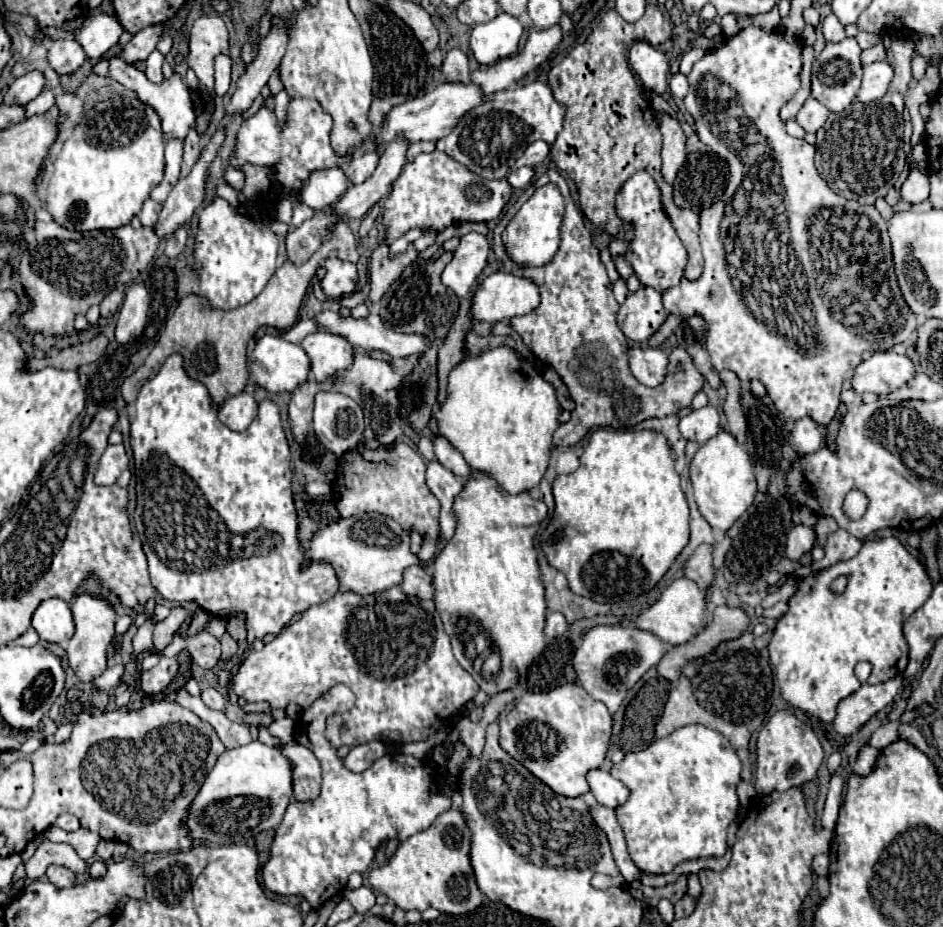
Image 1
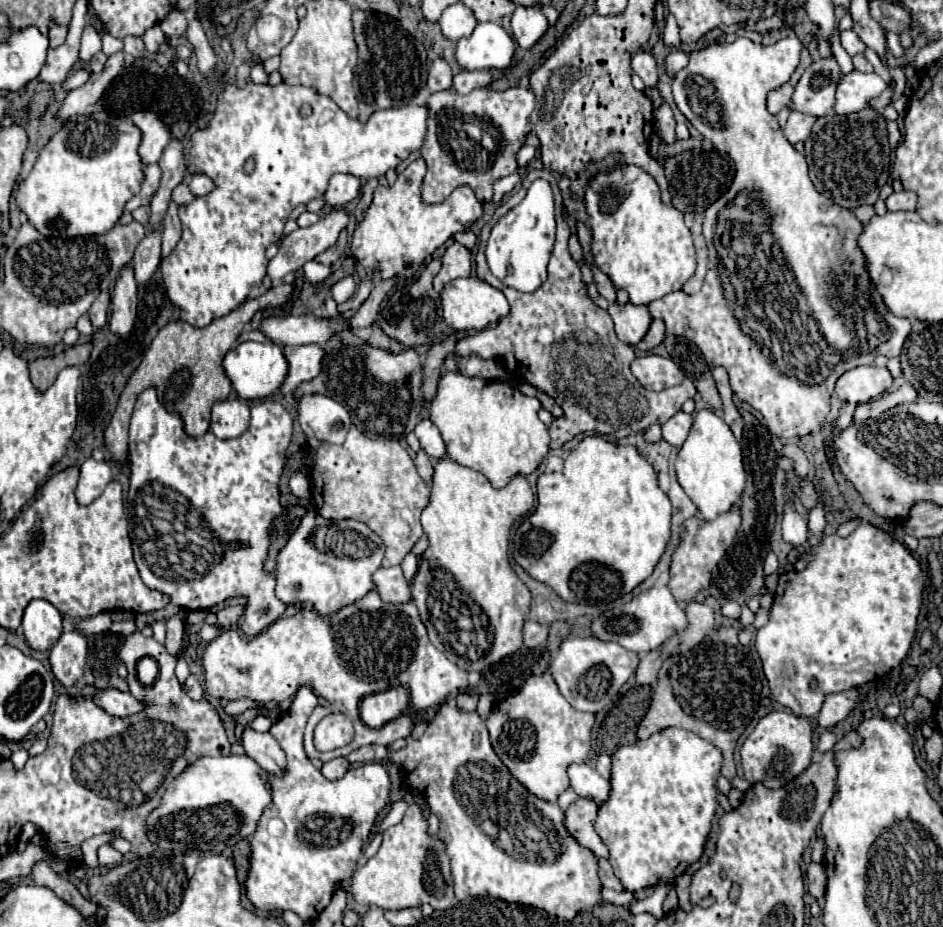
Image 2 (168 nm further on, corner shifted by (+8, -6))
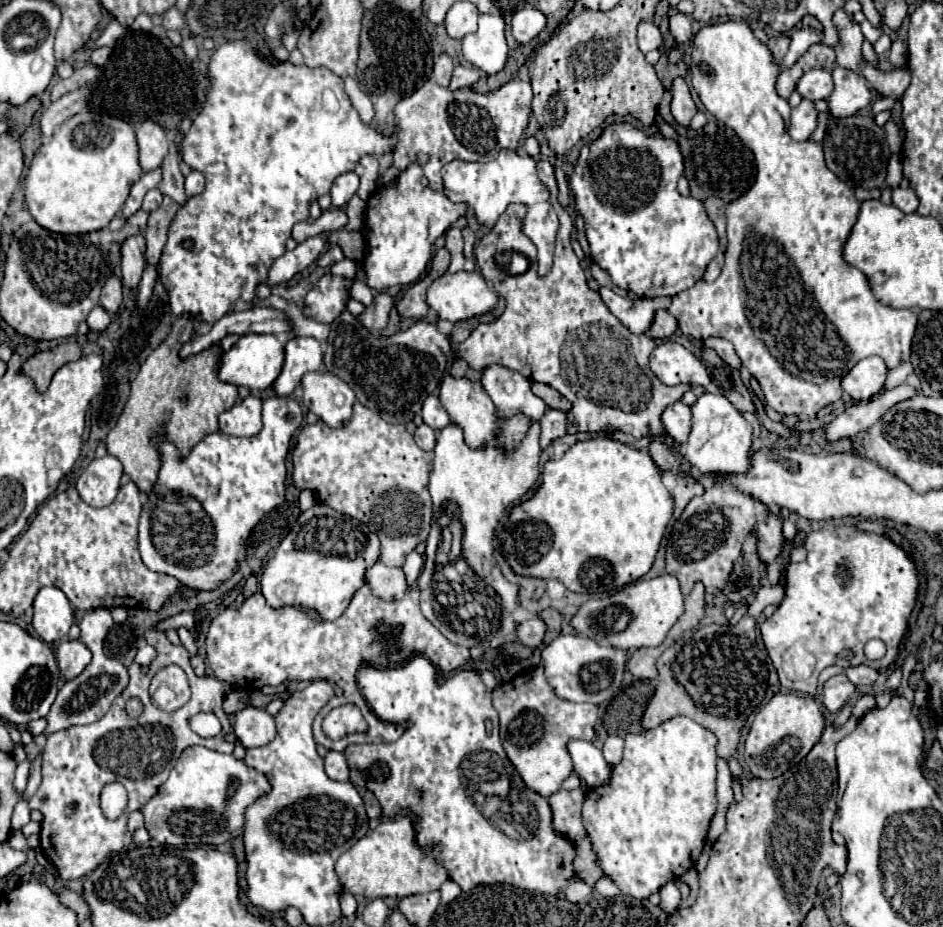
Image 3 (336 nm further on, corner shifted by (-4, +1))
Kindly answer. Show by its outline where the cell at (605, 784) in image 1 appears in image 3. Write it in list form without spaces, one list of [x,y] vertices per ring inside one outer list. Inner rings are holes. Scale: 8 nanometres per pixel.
[[[577,739],[569,743],[569,755],[573,759],[575,773],[587,783],[587,787],[607,785],[611,779],[611,767],[603,759],[601,749],[593,743]]]

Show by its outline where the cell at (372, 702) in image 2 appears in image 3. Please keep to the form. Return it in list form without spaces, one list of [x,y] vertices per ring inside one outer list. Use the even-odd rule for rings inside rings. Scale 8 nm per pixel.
[[[415,655],[409,663],[395,669],[363,667],[357,675],[357,683],[359,691],[379,719],[405,719],[405,733],[397,741],[381,745],[351,745],[345,749],[349,767],[363,769],[367,777],[371,777],[369,769],[375,769],[377,765],[385,767],[385,779],[367,783],[367,789],[379,799],[383,815],[395,817],[395,813],[411,809],[417,817],[417,843],[443,845],[437,859],[445,863],[449,877],[463,893],[477,885],[509,883],[519,889],[539,891],[563,899],[565,887],[575,877],[575,845],[567,837],[555,833],[549,801],[529,789],[513,763],[507,759],[499,739],[499,717],[491,705],[491,693],[481,683],[479,673],[457,671],[447,675],[439,685],[431,661]]]

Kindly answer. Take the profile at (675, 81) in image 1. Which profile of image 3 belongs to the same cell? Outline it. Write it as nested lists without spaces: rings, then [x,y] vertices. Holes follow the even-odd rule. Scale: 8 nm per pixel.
[[[677,13],[673,17],[669,17],[669,31],[671,35],[675,37],[675,43],[681,45],[681,47],[687,47],[693,39],[693,33],[691,33],[691,21],[687,15],[683,13]]]

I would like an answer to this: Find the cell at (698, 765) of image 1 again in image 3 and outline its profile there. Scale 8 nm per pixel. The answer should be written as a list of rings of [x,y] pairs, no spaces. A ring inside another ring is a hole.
[[[673,717],[655,729],[627,735],[623,761],[613,767],[611,783],[587,789],[583,805],[583,823],[587,827],[593,851],[613,883],[635,899],[647,899],[665,883],[679,879],[701,855],[711,817],[715,813],[715,763],[717,737],[689,717]]]

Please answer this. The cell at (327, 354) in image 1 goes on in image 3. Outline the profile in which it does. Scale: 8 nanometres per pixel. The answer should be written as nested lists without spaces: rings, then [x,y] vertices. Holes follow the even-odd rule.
[[[293,337],[285,343],[285,365],[275,379],[273,389],[277,395],[291,395],[309,371],[319,371],[323,365],[321,343],[313,337]]]

